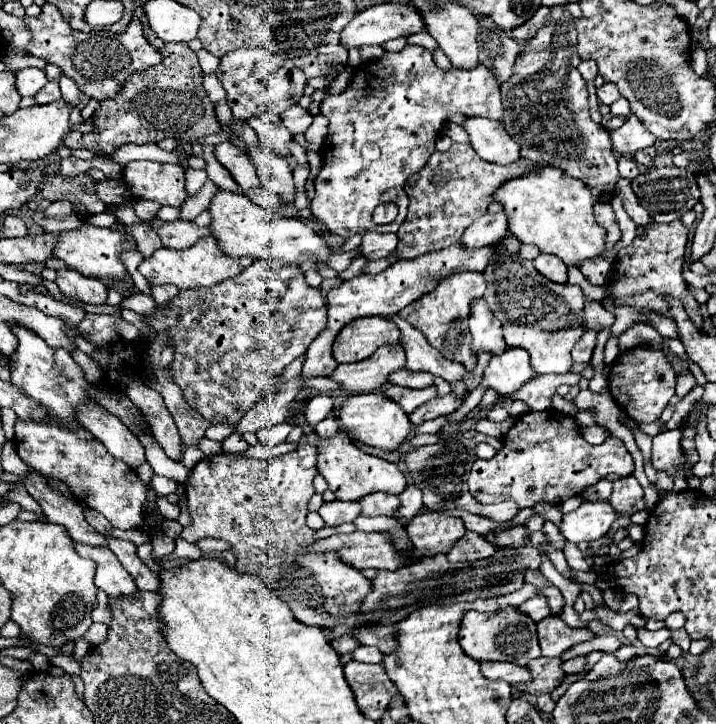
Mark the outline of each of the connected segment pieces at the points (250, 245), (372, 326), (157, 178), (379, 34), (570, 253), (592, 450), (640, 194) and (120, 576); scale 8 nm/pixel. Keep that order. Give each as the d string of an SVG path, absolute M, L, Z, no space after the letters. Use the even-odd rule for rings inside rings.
M218 191L210 203L212 213L212 235L218 239L222 251L228 257L252 257L252 259L274 259L284 261L288 265L302 265L306 261L316 263L316 271L324 279L338 277L334 269L328 267L328 257L332 251L328 249L324 237L316 233L304 219L300 217L278 217L276 213L252 203L242 193Z
M364 317L348 323L334 343L338 363L370 357L382 345L400 345L400 329L388 317Z
M130 161L122 175L132 199L148 199L160 205L180 207L188 193L184 189L184 169L172 163Z
M382 3L368 7L348 23L340 37L346 47L382 45L390 39L408 37L426 31L424 19L414 5Z
M544 167L532 175L510 179L496 191L494 199L508 211L510 233L520 243L532 243L542 253L560 257L568 267L600 255L606 247L606 231L594 221L592 191L576 177L568 177L556 167Z
M546 409L540 413L530 411L518 417L516 425L502 437L502 449L492 459L474 461L468 475L468 487L472 497L478 499L478 503L482 505L494 505L494 503L502 503L504 499L510 499L518 503L520 509L524 509L524 507L534 507L536 503L542 501L560 505L565 500L580 495L586 487L596 485L604 475L614 473L623 477L632 474L633 471L632 456L620 439L611 435L602 444L591 445L584 441L574 417L564 415L556 409Z
M660 167L660 169L648 169L640 173L632 181L632 191L640 199L642 207L652 215L656 223L670 223L680 219L684 213L688 213L698 201L700 191L696 185L696 175L692 167Z
M76 543L76 551L82 557L88 557L96 561L96 577L94 583L98 589L106 591L108 597L118 599L118 597L130 597L138 591L134 577L122 567L122 563L116 559L116 555L108 547L88 547Z

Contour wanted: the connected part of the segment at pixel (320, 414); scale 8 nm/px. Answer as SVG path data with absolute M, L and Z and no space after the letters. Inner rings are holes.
M320 393L316 397L312 397L308 401L306 407L306 421L310 427L316 427L316 423L320 423L328 413L332 411L332 395L330 393Z

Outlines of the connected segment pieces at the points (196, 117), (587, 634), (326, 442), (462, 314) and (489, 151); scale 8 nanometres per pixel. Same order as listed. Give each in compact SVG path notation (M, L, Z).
M166 43L160 53L164 55L164 63L160 63L160 67L132 75L120 93L112 99L100 101L100 107L94 113L98 129L88 135L72 131L66 137L66 145L70 149L84 147L94 153L114 153L126 143L158 143L166 137L196 141L204 135L222 131L222 125L214 113L214 103L204 91L204 73L198 65L196 53L186 43Z
M550 615L538 621L538 641L544 657L560 657L570 647L590 639L594 639L590 629L572 629L558 615Z
M346 433L318 441L318 473L326 479L330 491L334 491L336 499L340 501L358 501L374 491L400 495L408 487L406 477L394 463L360 451L356 445L352 445Z
M460 271L450 273L438 285L422 295L420 299L412 301L408 307L398 311L398 317L414 325L424 333L428 343L436 347L446 359L460 361L468 371L476 367L476 357L470 351L470 333L468 333L468 317L470 317L470 305L474 299L480 299L486 291L484 275L478 271Z
M470 117L462 127L470 135L470 145L484 161L510 165L520 159L520 145L506 133L502 121Z

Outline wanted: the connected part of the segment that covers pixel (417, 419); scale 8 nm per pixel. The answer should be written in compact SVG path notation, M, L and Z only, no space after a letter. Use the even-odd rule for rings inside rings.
M448 393L444 397L436 397L424 405L420 405L416 411L412 411L408 417L414 425L422 423L422 421L428 421L428 419L436 419L436 417L442 417L442 415L450 415L454 413L460 405L464 403L464 399Z

